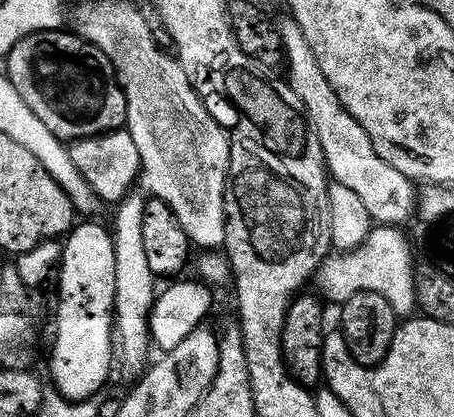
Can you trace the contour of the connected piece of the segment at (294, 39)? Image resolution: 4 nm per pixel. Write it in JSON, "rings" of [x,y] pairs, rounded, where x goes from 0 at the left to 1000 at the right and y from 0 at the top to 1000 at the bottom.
{"rings":[[[630,38],[623,53],[610,55],[612,84],[621,91],[626,132],[626,185],[630,199],[652,221],[652,233],[674,271],[687,331],[698,357],[709,365],[709,386],[738,439],[775,451],[793,470],[795,487],[815,511],[817,525],[833,537],[885,537],[901,513],[916,504],[916,446],[905,429],[872,412],[863,393],[855,393],[819,355],[819,336],[811,336],[811,317],[784,297],[784,288],[749,249],[749,230],[731,221],[731,201],[722,201],[696,132],[678,115],[678,96],[670,96],[670,77],[645,46]]]}

